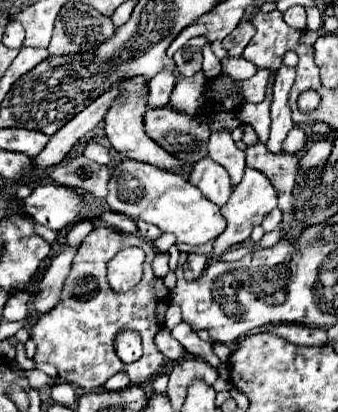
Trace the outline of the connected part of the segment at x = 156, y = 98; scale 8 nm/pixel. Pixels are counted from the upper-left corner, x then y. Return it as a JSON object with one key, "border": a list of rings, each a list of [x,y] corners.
{"border":[[[164,69],[164,71],[160,71],[160,75],[152,77],[148,83],[148,91],[150,91],[148,105],[150,107],[166,107],[174,85],[176,85],[176,77],[168,69]]]}

